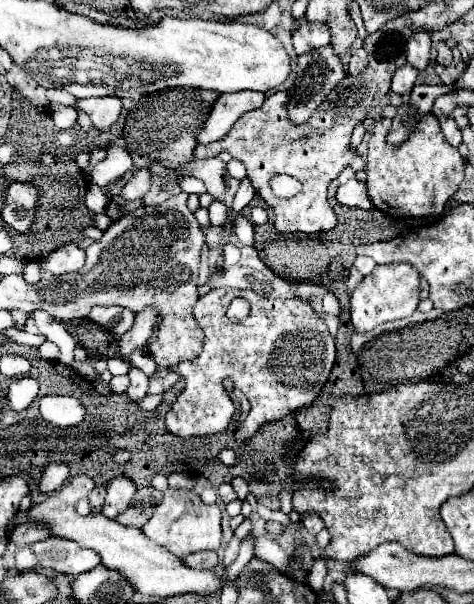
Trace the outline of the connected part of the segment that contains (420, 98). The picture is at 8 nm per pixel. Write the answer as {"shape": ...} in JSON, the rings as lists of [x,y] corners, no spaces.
{"shape":[[[440,84],[440,86],[414,86],[410,98],[406,104],[398,108],[396,118],[392,120],[392,130],[388,134],[388,142],[398,144],[402,142],[414,128],[416,122],[432,112],[434,100],[442,94],[452,92],[452,84]]]}

